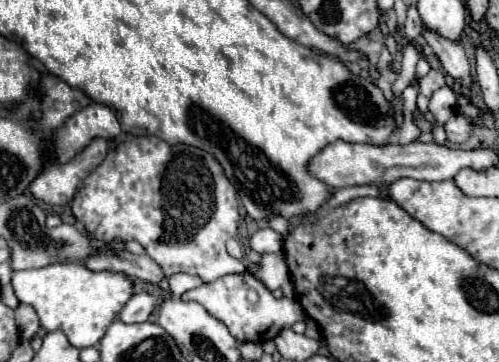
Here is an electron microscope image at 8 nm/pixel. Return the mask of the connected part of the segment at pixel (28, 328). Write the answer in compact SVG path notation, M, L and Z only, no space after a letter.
M23 303L19 304L18 309L16 309L16 323L18 323L22 339L28 339L28 341L37 334L40 328L34 309Z

